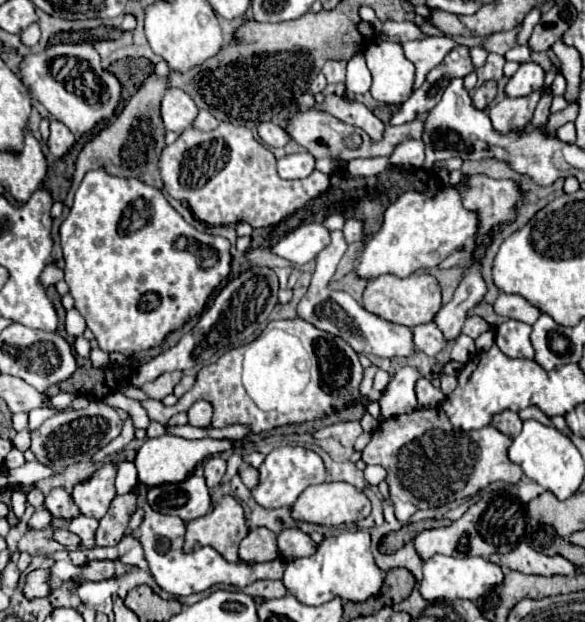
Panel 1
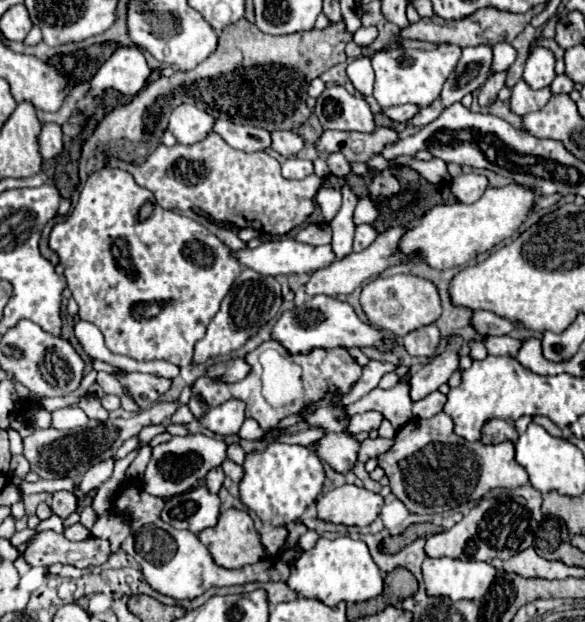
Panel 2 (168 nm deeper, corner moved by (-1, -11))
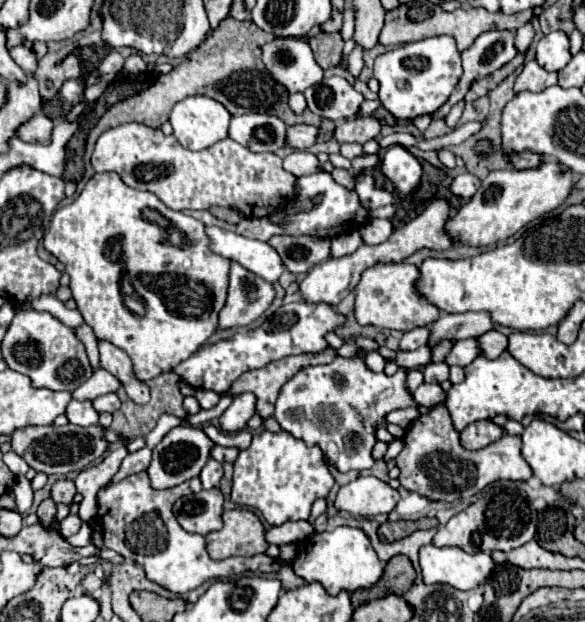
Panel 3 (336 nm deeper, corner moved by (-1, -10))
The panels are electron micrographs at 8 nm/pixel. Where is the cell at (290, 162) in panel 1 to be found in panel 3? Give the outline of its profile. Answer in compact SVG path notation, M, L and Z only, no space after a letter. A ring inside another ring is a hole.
M292 151L288 157L284 157L284 169L294 177L302 177L316 173L320 169L320 163L310 151Z

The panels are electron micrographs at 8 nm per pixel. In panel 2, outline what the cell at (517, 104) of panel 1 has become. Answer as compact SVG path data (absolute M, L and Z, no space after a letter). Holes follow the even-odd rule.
M520 80L514 88L512 88L512 96L510 96L510 110L518 116L526 116L528 112L538 112L544 108L544 104L552 98L550 88L542 88L542 90L530 90L528 84L524 84L524 80Z

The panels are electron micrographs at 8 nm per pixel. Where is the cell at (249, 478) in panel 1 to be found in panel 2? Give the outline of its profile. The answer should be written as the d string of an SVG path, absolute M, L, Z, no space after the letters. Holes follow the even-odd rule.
M224 460L222 468L224 468L226 476L228 476L228 478L232 478L234 482L240 482L240 480L244 478L244 468L242 468L242 466L238 466L238 464L234 464L232 460Z

